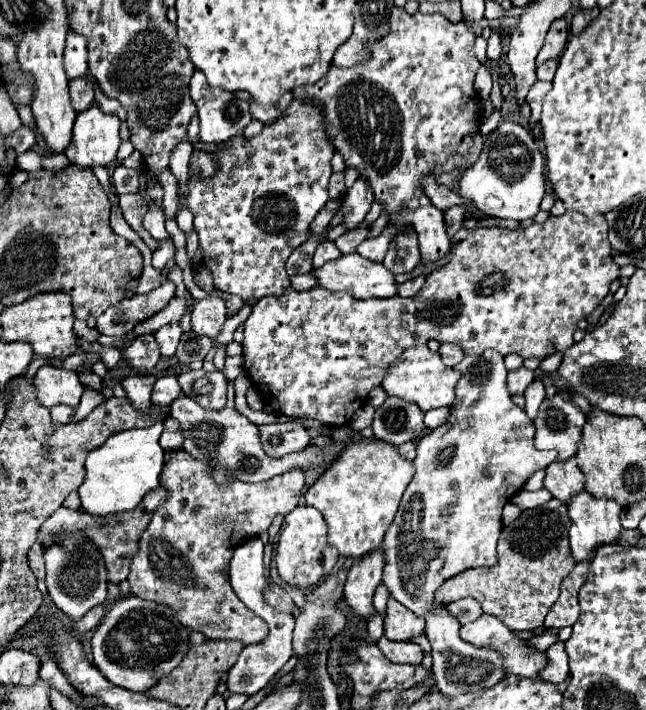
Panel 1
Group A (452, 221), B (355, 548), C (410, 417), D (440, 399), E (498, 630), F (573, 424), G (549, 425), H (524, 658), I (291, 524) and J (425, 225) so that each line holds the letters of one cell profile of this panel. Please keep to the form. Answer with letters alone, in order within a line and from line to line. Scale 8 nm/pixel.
A
B
C
D
E H
F G
I
J

